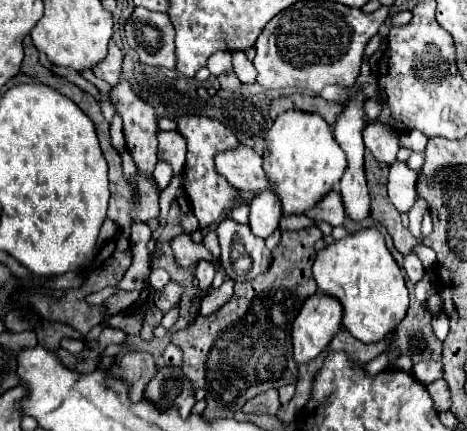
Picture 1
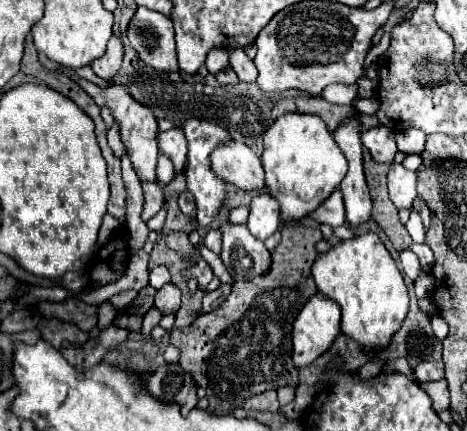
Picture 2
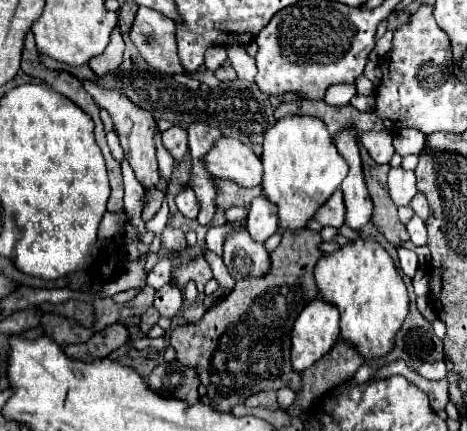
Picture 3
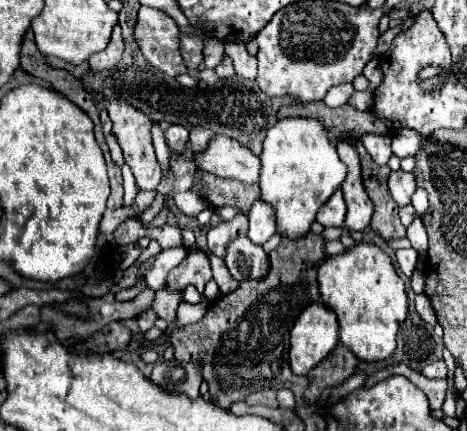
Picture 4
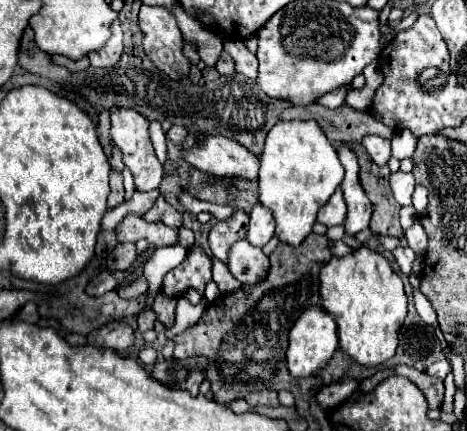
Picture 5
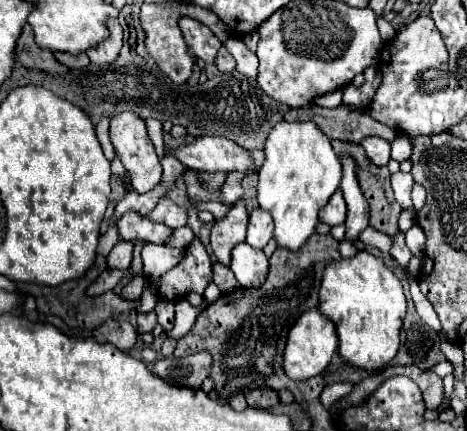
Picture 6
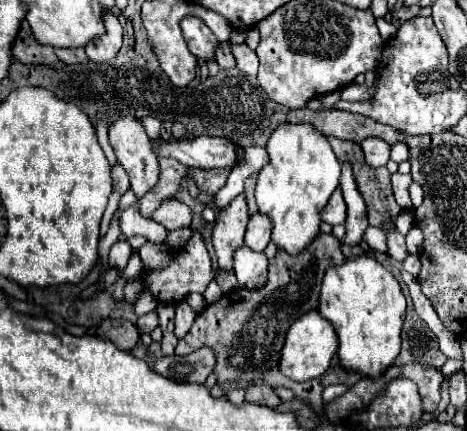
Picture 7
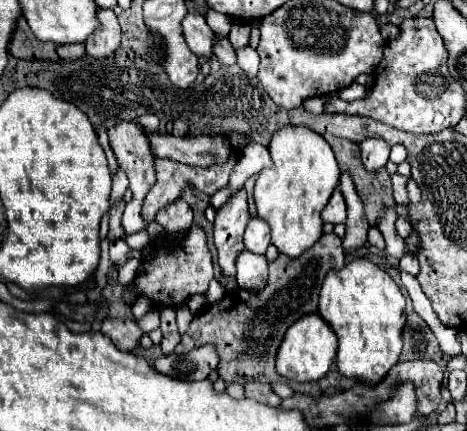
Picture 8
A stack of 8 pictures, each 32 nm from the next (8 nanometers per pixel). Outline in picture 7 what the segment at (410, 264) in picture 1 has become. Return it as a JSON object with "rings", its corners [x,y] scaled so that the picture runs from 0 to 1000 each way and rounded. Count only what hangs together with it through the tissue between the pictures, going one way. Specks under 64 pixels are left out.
{"rings":[[[835,534],[835,538],[827,538],[827,548],[831,548],[831,589],[844,594],[852,608],[865,608],[878,594],[865,548],[852,534]]]}

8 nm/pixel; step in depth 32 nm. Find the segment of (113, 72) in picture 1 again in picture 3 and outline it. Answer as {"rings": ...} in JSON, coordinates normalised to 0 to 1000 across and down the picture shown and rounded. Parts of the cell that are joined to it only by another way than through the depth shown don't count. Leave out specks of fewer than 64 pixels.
{"rings":[[[253,70],[240,74],[240,88],[236,88],[236,102],[231,111],[193,139],[193,158],[201,162],[206,176],[227,176],[227,172],[240,172],[253,162],[253,153],[261,148],[261,121],[266,121],[266,97],[261,97],[261,84]]]}

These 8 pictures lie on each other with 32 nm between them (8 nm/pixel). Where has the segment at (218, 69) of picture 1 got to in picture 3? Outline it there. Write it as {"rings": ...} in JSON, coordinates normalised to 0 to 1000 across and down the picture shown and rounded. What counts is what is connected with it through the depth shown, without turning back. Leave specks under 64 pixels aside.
{"rings":[[[454,107],[454,111],[445,111],[445,121],[441,121],[441,158],[445,162],[454,162],[454,167],[463,167],[480,144],[484,144],[484,111],[480,107]]]}

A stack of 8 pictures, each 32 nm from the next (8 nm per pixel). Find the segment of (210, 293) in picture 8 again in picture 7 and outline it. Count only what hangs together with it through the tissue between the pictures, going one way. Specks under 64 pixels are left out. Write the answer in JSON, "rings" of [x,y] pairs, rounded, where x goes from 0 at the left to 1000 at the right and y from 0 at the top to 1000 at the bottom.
{"rings":[[[454,650],[454,654],[450,654],[443,671],[439,673],[435,687],[443,705],[450,708],[467,698],[478,687],[478,677],[473,668],[467,664],[467,659],[463,659],[463,652]]]}

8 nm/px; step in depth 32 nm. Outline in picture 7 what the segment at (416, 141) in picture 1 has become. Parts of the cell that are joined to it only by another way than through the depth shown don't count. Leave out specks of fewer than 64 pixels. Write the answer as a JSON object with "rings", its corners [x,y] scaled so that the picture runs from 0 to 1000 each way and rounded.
{"rings":[[[848,329],[848,334],[839,334],[839,371],[844,376],[865,376],[869,367],[878,362],[878,348],[874,348],[874,334],[869,329]]]}

